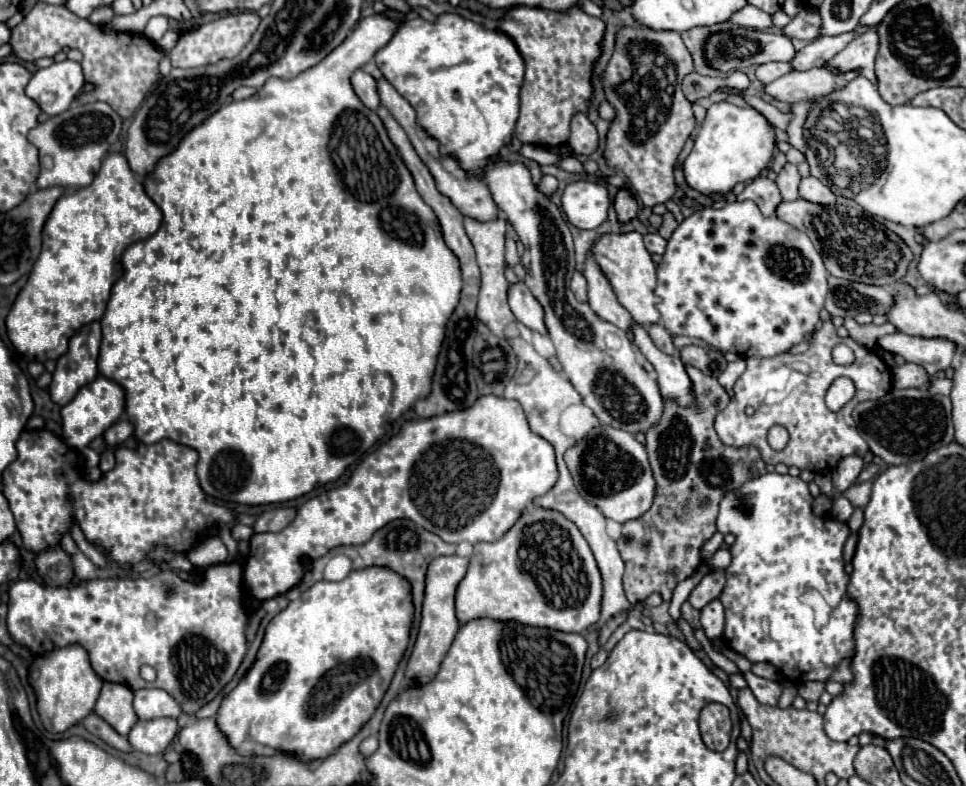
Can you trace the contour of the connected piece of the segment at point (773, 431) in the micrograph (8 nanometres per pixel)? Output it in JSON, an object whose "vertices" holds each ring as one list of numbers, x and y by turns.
{"vertices":[[775,425,768,431,767,440,771,448,782,450,789,441,789,433,784,427]]}

